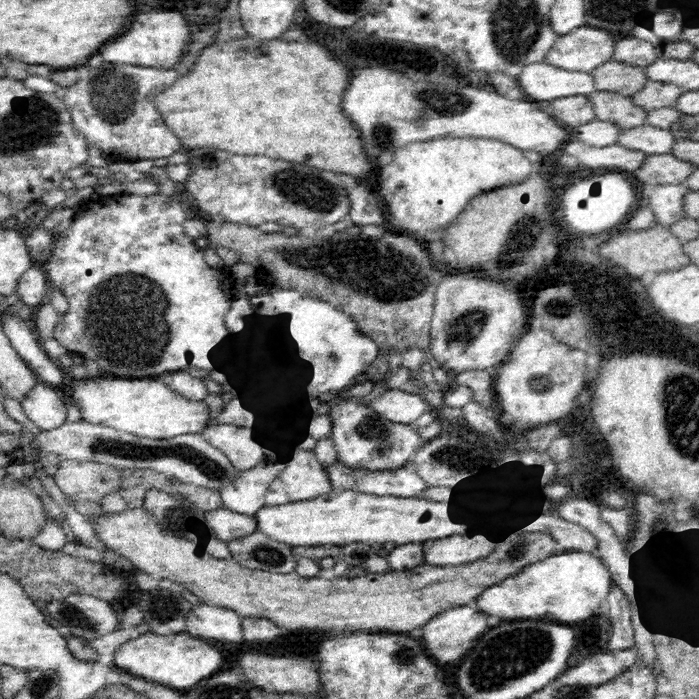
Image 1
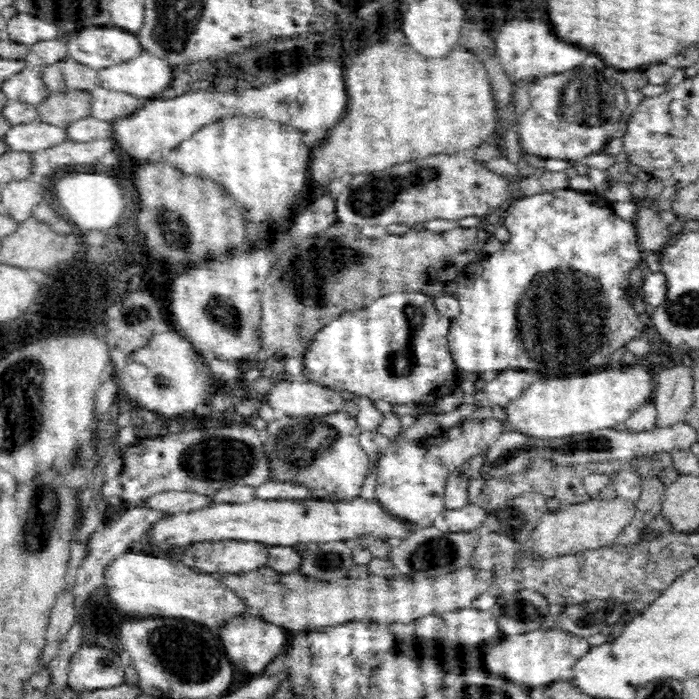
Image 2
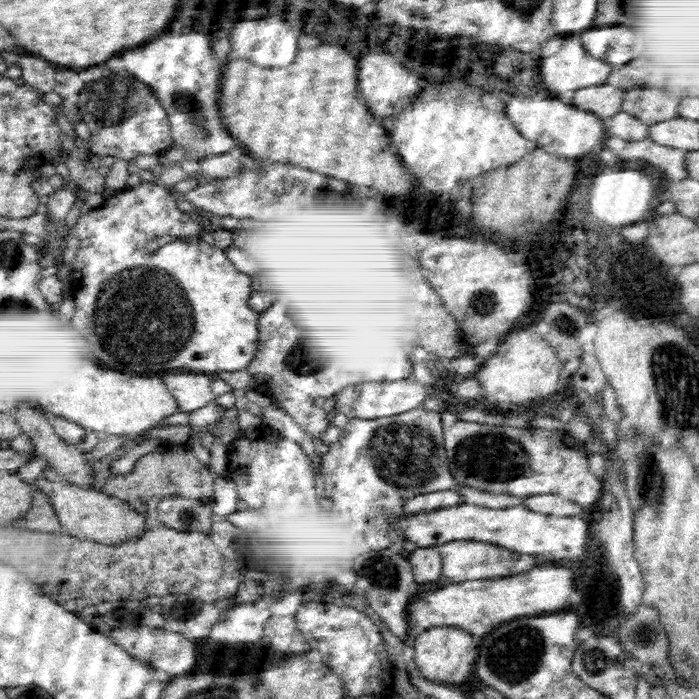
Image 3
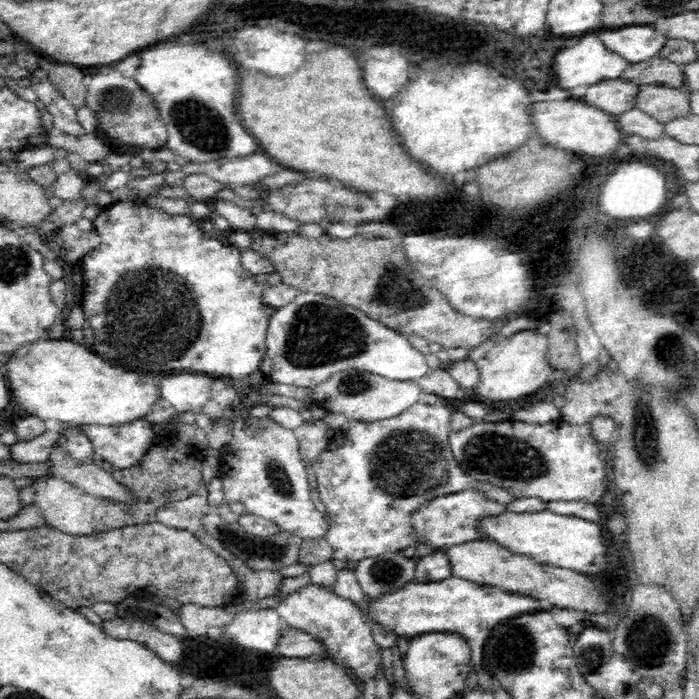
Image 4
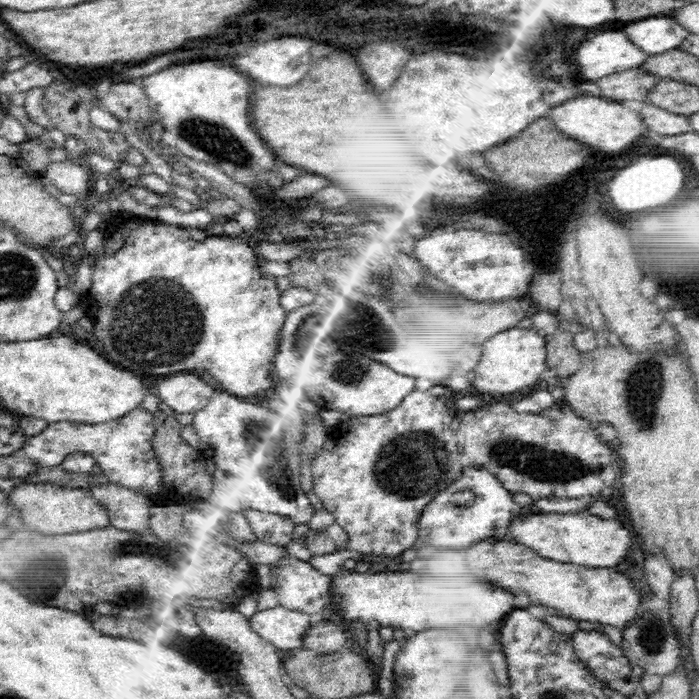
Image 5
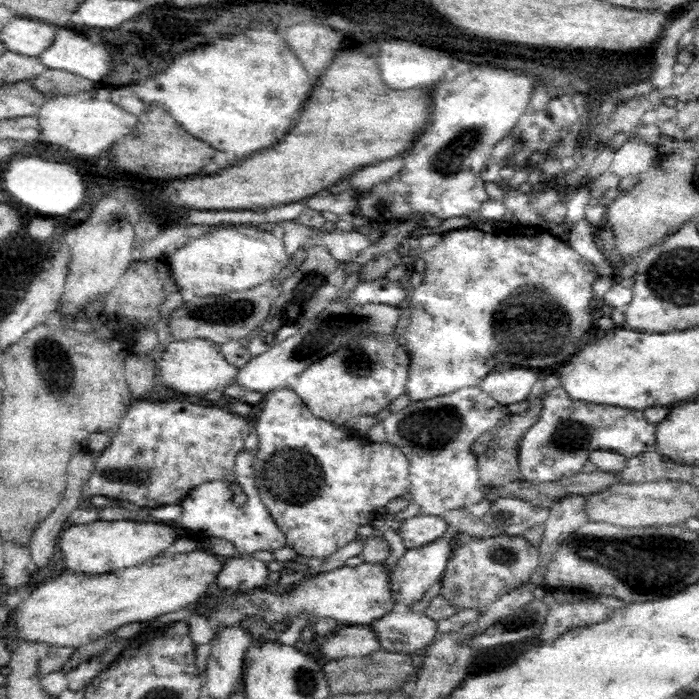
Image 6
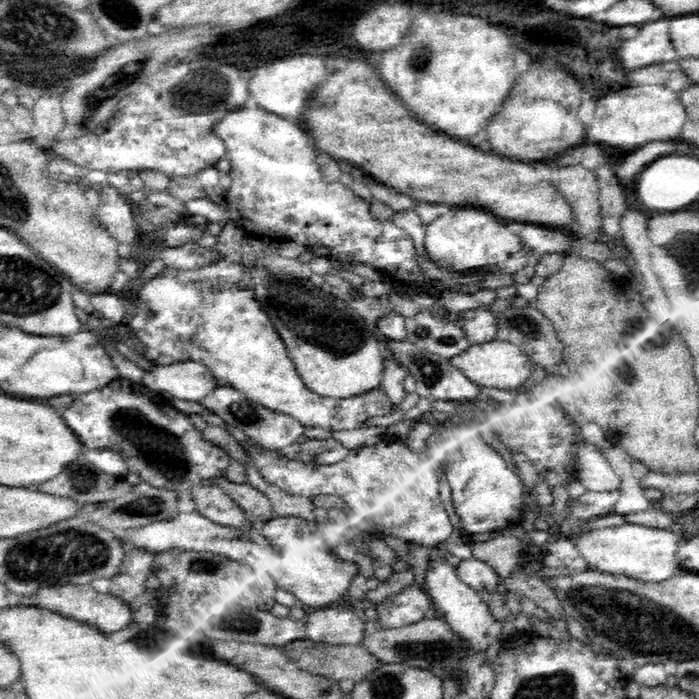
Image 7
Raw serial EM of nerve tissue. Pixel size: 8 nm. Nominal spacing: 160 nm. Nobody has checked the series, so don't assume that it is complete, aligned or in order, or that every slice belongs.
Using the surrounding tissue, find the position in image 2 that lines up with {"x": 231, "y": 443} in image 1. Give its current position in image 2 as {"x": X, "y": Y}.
{"x": 467, "y": 443}

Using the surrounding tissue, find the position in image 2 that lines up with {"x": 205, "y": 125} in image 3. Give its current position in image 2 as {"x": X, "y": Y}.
{"x": 493, "y": 125}

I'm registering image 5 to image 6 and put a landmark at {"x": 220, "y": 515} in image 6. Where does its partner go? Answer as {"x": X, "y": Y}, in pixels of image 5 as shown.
{"x": 481, "y": 510}

